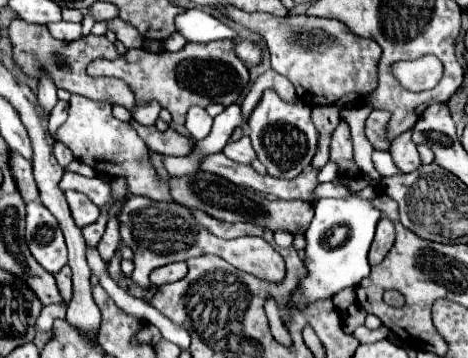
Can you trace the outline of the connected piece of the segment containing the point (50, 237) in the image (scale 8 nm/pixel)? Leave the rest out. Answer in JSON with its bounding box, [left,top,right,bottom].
[25,201,67,273]

